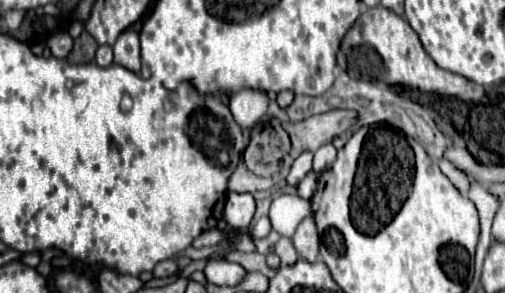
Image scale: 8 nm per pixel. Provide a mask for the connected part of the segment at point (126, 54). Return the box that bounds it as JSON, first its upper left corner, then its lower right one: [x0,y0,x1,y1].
[113,30,141,72]

